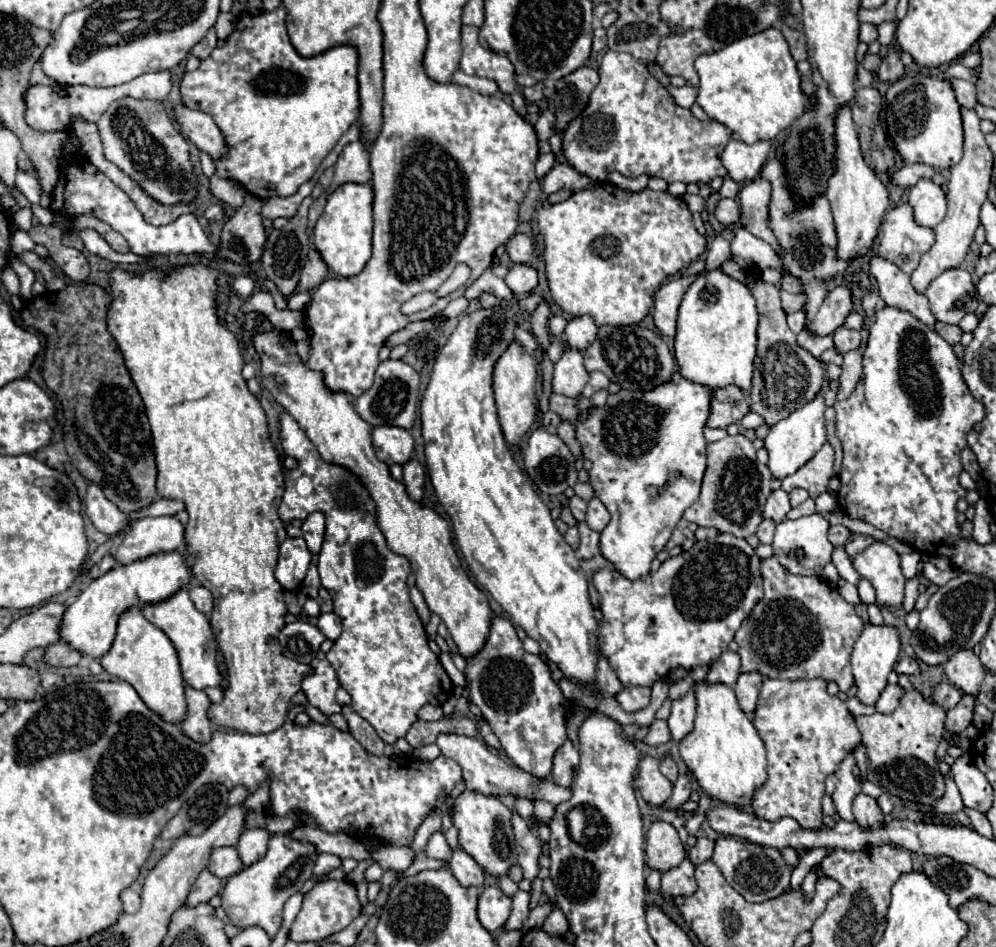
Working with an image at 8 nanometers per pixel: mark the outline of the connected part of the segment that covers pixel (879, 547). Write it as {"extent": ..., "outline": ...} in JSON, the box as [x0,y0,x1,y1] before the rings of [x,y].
{"extent":[852,542,906,610],"outline":[[[884,542],[868,546],[852,558],[852,566],[874,586],[880,610],[898,610],[902,606],[906,578],[900,570],[900,556],[892,546]]]}

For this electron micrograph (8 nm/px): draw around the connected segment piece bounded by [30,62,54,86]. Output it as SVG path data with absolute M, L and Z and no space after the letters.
M40 62L34 66L32 74L30 74L30 86L36 86L36 84L42 84L42 86L54 86L52 80L48 80L48 76L44 76L42 68L40 68Z

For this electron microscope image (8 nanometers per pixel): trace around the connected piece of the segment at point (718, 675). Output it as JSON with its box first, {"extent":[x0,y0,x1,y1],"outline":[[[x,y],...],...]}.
{"extent":[706,650,740,686],"outline":[[[726,650],[726,652],[722,652],[722,656],[718,660],[714,660],[710,664],[706,680],[734,686],[738,676],[740,676],[740,656],[738,656],[738,652]]]}

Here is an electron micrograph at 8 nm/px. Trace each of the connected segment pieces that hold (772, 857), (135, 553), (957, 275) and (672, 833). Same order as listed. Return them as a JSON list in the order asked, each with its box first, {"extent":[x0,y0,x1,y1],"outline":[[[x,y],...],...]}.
[{"extent":[712,836,792,902],"outline":[[[720,836],[716,840],[716,850],[712,862],[720,868],[726,882],[748,902],[766,902],[780,896],[790,886],[792,868],[784,862],[780,850],[768,846],[752,846],[734,836]]]},{"extent":[116,516,184,564],"outline":[[[174,516],[140,518],[124,536],[120,548],[116,550],[116,560],[120,560],[120,564],[130,564],[156,552],[178,550],[182,544],[184,526]]]},{"extent":[926,268,978,324],"outline":[[[950,268],[934,278],[926,290],[930,310],[938,322],[958,324],[978,306],[972,274],[964,268]]]},{"extent":[646,820,686,872],"outline":[[[658,820],[648,828],[646,856],[648,856],[646,864],[652,870],[660,870],[660,872],[670,870],[684,860],[686,850],[672,824]]]}]

